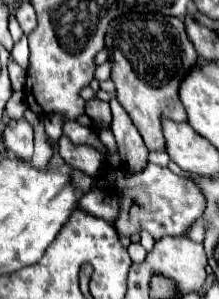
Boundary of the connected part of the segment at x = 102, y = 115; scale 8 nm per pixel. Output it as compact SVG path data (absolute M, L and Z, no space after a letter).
M92 98L86 102L86 114L94 120L100 122L100 126L94 126L96 130L102 130L102 128L110 128L110 106L108 102L102 102L100 98Z

